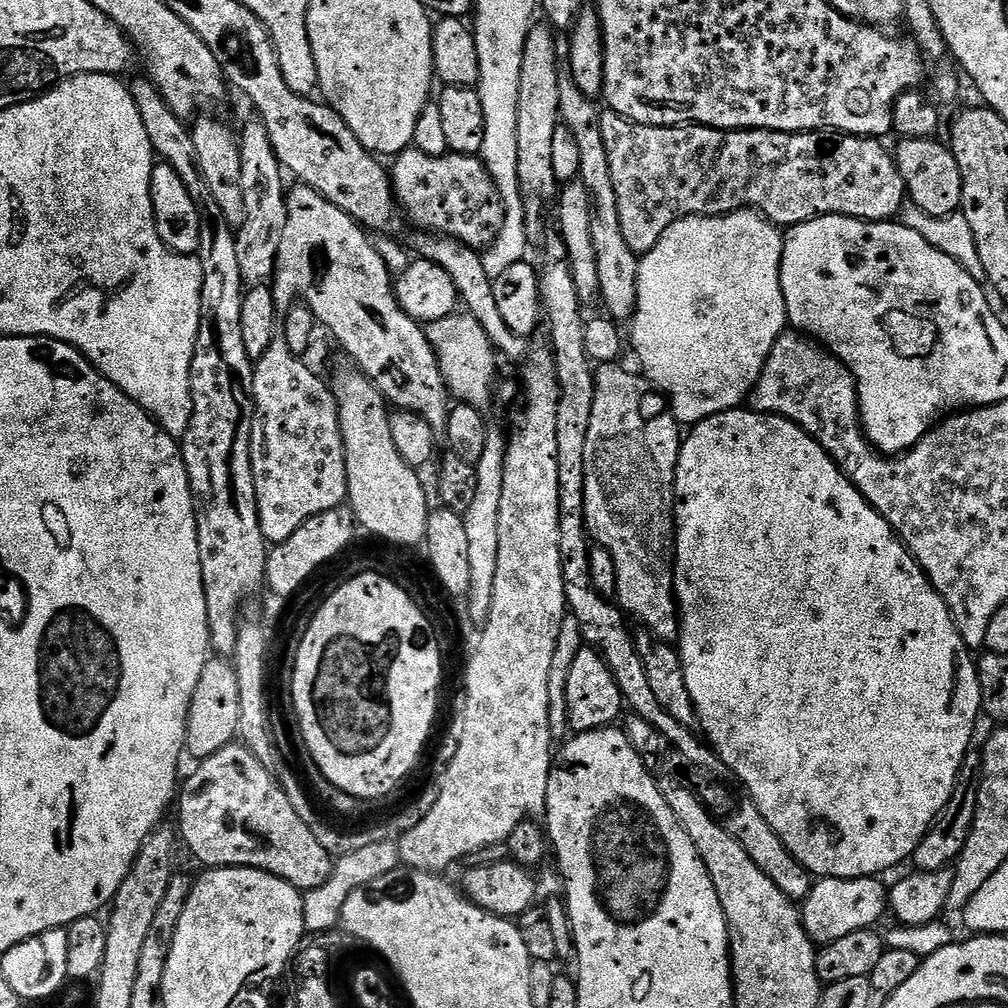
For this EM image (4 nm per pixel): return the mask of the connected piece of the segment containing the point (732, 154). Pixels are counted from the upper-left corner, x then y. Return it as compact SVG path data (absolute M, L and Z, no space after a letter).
M611 110L600 113L602 122L602 142L606 142L606 158L610 162L610 179L614 182L614 194L618 198L618 218L622 221L622 234L626 237L626 246L637 258L643 258L674 226L674 222L684 220L688 216L725 216L727 212L736 212L739 208L751 208L772 221L777 226L801 224L807 220L816 220L820 216L853 216L855 220L871 220L888 222L901 215L906 204L904 183L891 151L883 148L879 139L871 136L851 136L848 132L825 130L823 132L771 132L765 128L745 128L729 130L727 128L711 128L705 124L671 124L670 126L650 126L635 124L624 116Z

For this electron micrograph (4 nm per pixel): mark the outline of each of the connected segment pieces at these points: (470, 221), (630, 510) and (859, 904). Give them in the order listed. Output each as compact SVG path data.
M409 146L391 165L392 192L396 195L396 203L400 205L405 217L416 223L415 227L433 234L451 236L467 248L483 250L491 244L492 239L500 233L504 221L504 199L498 194L498 186L494 186L494 178L486 170L479 156L463 156L457 152L449 152L447 156L431 156L424 154L414 146Z
M619 363L602 364L595 369L596 385L594 386L594 410L590 413L590 431L586 434L586 502L584 503L584 521L588 527L589 537L599 547L610 550L610 558L614 558L616 571L615 603L620 605L621 612L628 608L664 608L664 576L676 573L676 467L680 457L682 428L677 424L672 409L663 392L650 391L650 385L639 371L627 372L619 368Z
M825 876L813 883L810 894L802 902L800 917L804 923L806 934L813 944L823 946L830 942L838 942L838 938L846 938L846 934L854 934L858 930L872 930L889 911L889 885L875 876L862 878L834 878Z

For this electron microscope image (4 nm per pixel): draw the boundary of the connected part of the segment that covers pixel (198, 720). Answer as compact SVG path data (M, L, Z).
M224 658L209 659L207 666L202 670L202 678L198 678L198 686L194 686L190 702L184 739L187 755L196 756L197 761L202 761L210 754L218 754L218 750L237 739L239 730L236 665Z

